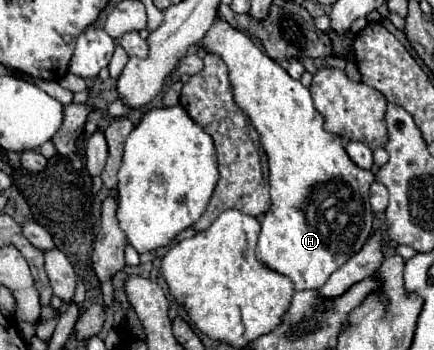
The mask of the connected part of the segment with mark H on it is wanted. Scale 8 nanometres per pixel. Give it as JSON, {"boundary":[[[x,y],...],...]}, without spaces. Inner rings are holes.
{"boundary":[[[217,20],[203,38],[207,52],[221,56],[229,68],[235,104],[249,116],[251,124],[261,136],[261,144],[269,158],[269,188],[271,208],[261,216],[261,234],[257,242],[257,258],[287,276],[295,290],[319,290],[327,278],[341,268],[353,254],[361,250],[371,234],[373,212],[369,204],[369,186],[375,180],[371,170],[363,170],[351,162],[341,138],[323,128],[323,116],[313,108],[309,90],[293,80],[277,62],[261,52],[261,48],[243,32]]]}

